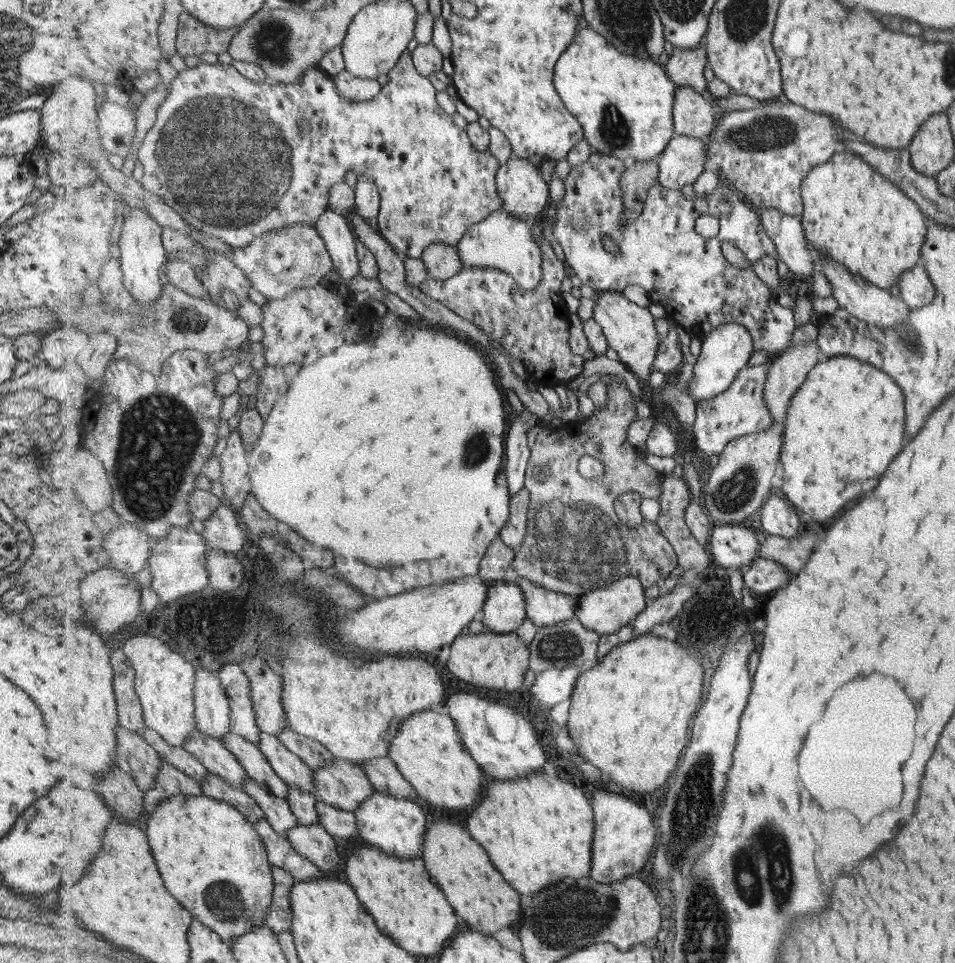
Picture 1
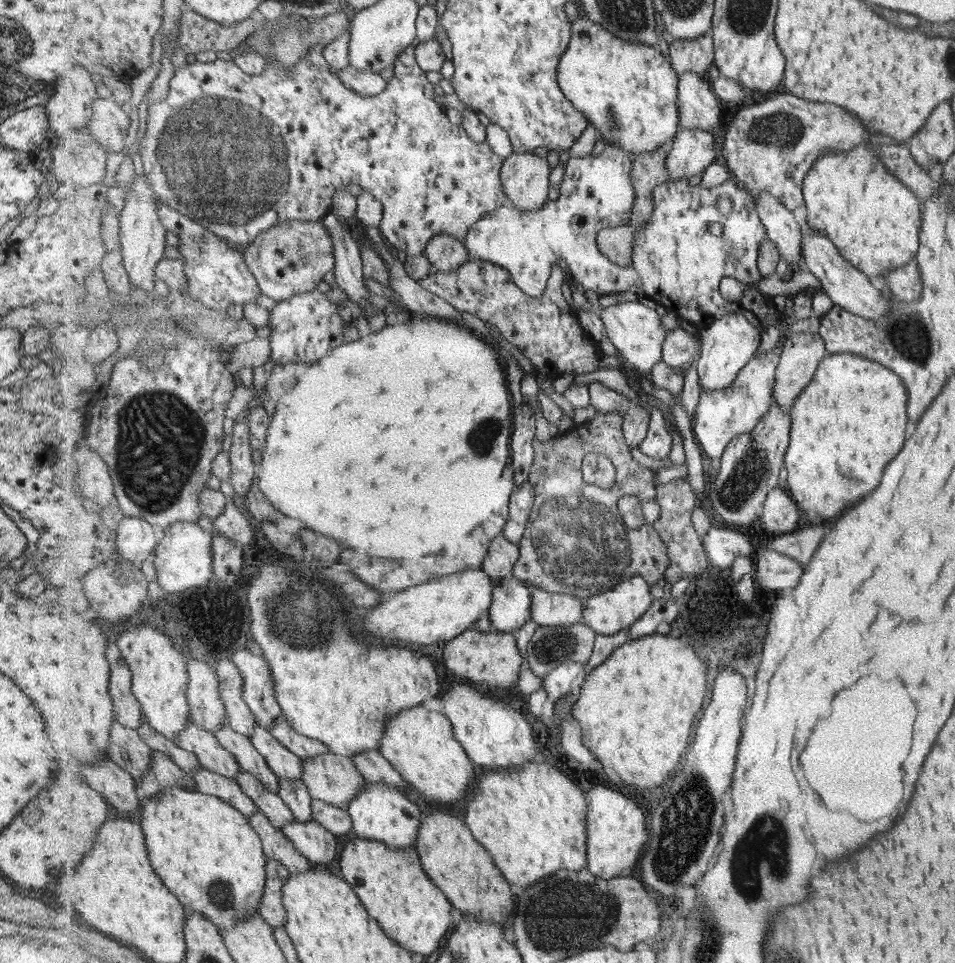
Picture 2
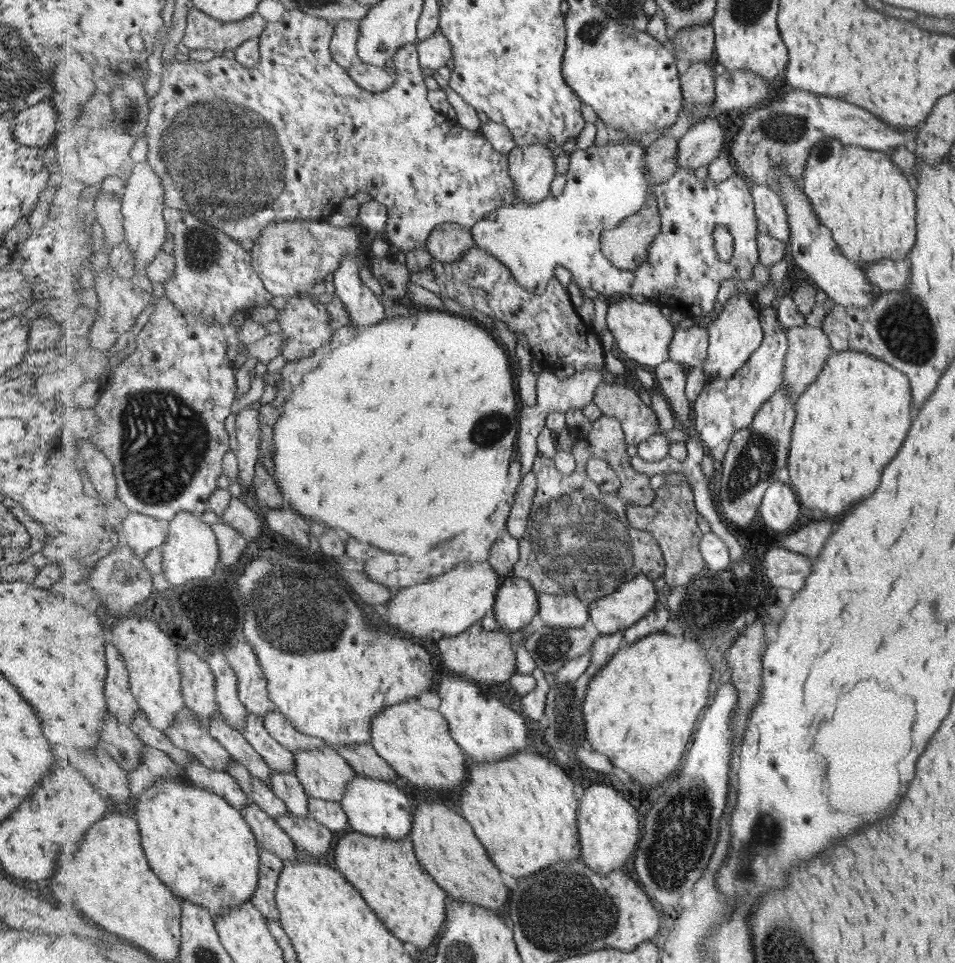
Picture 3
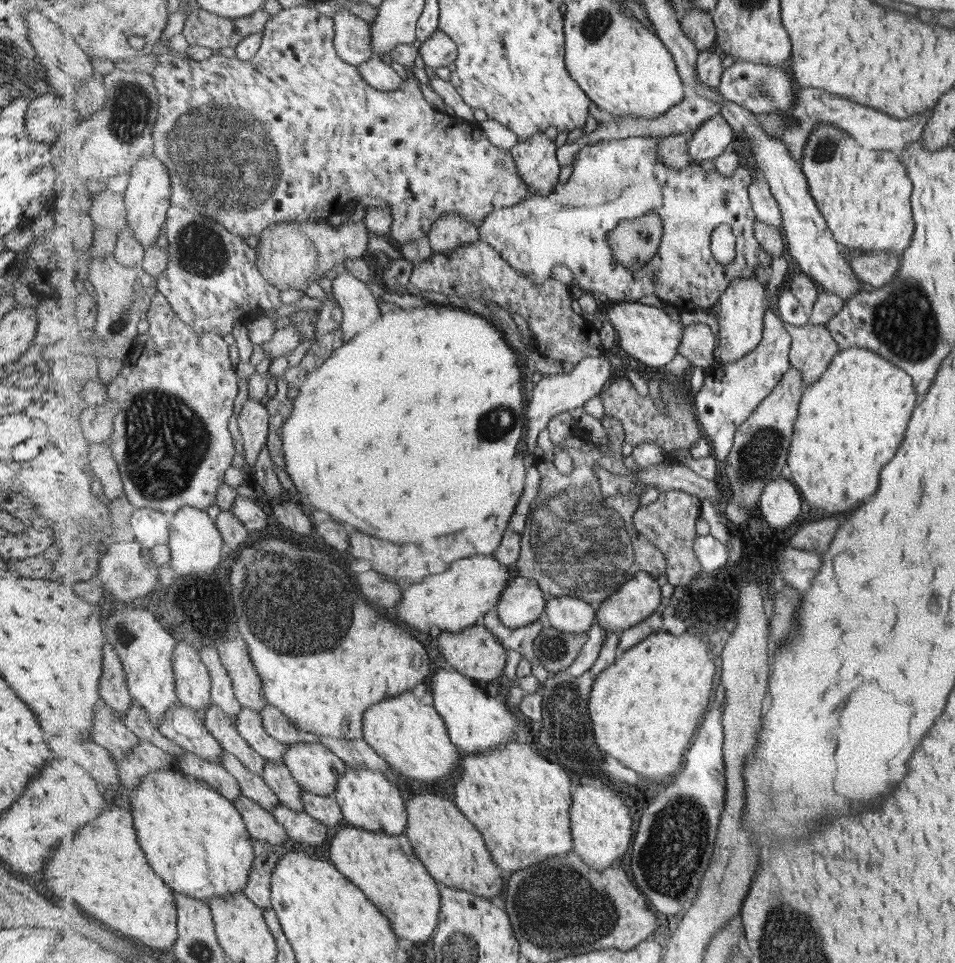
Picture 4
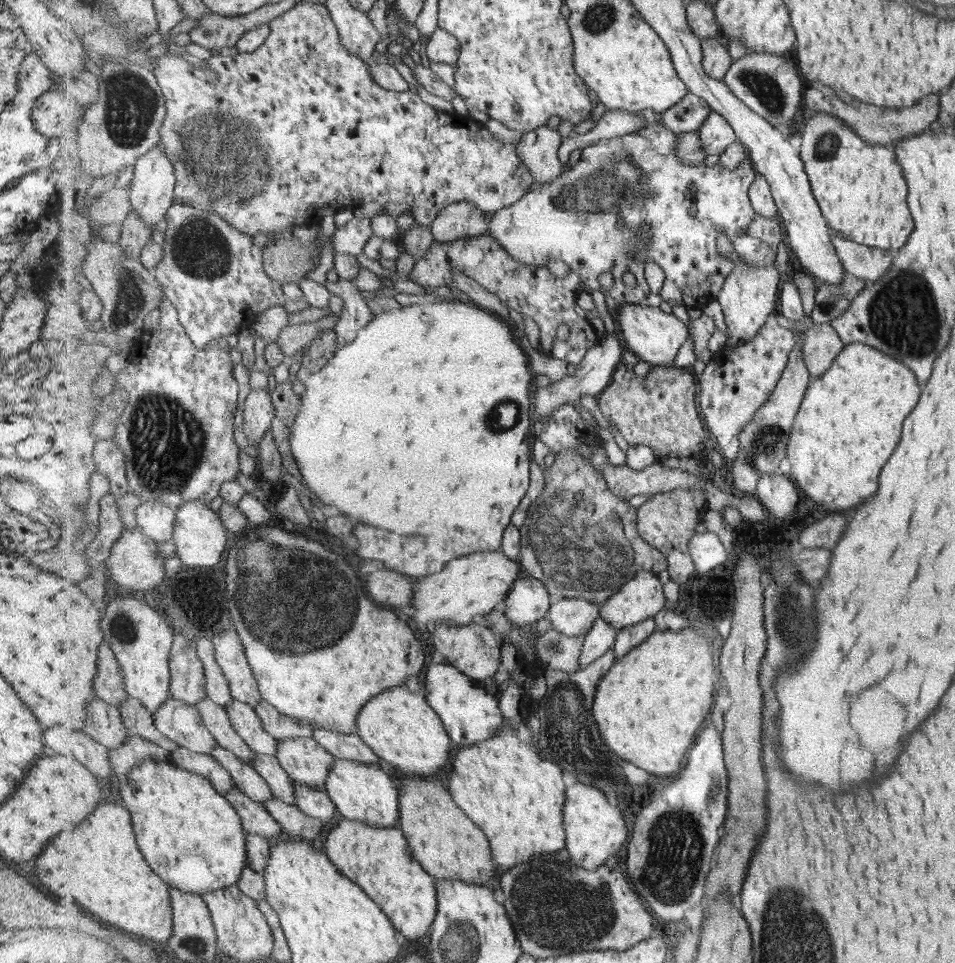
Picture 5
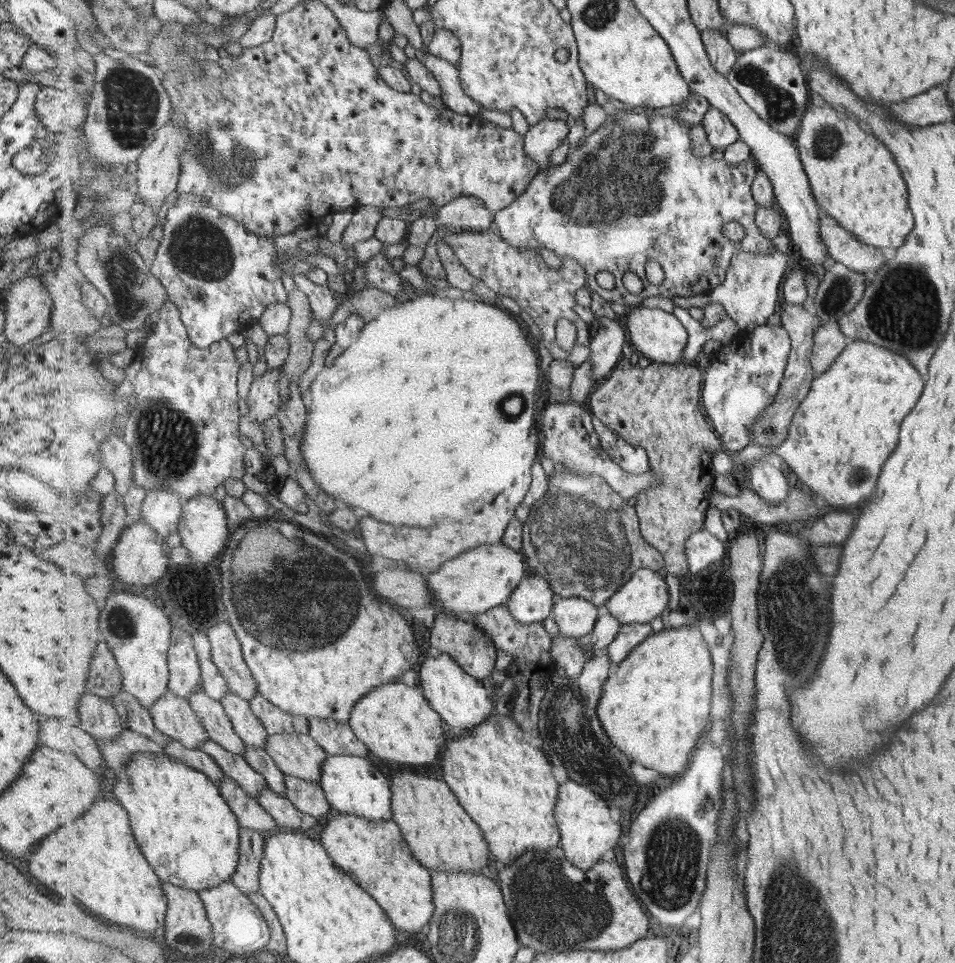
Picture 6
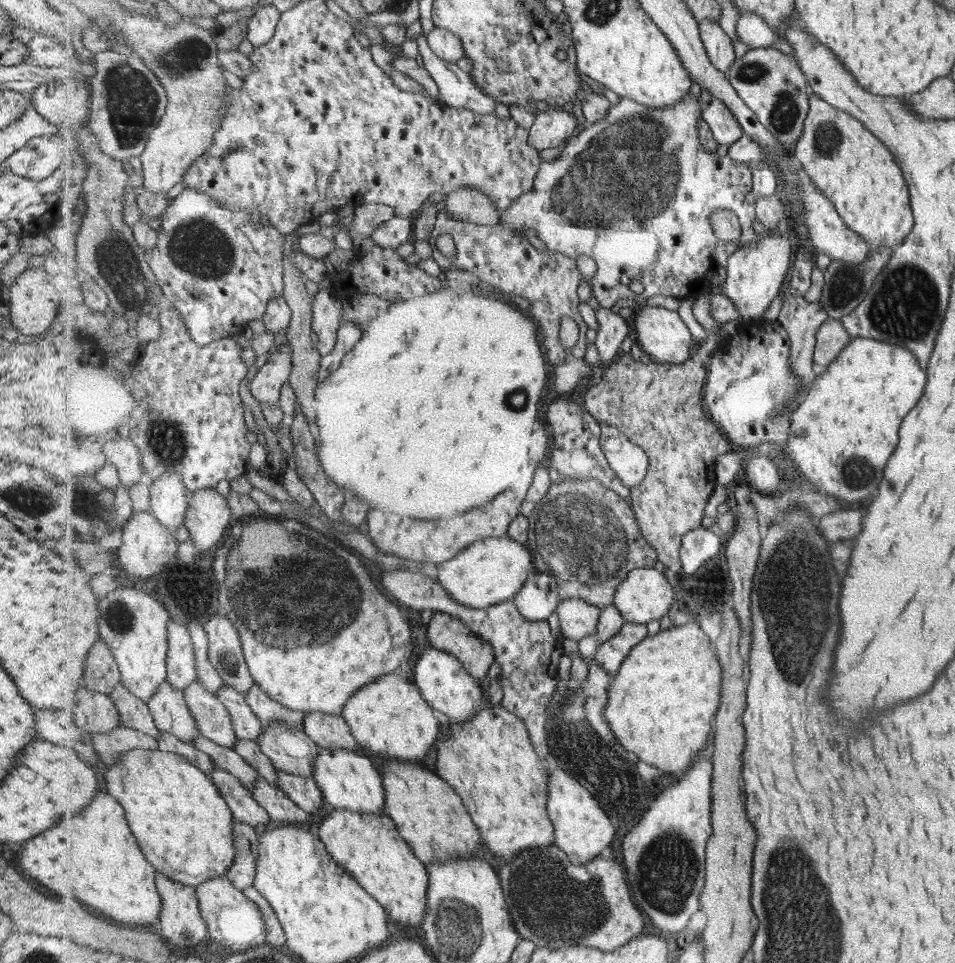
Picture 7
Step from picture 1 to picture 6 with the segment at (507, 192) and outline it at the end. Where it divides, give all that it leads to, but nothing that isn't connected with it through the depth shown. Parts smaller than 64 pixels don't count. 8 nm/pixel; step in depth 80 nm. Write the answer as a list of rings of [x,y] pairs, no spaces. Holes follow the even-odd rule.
[[[545,118],[525,134],[526,154],[540,164],[541,171],[546,171],[554,164],[551,153],[565,143],[567,134],[569,124],[565,120]]]

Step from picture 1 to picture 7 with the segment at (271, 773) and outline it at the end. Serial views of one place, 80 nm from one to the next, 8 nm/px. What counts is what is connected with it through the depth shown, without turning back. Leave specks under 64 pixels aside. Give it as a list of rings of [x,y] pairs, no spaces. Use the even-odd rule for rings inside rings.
[[[201,680],[192,682],[185,690],[187,704],[198,723],[200,734],[224,747],[234,748],[238,736],[227,710],[218,695],[209,692]]]

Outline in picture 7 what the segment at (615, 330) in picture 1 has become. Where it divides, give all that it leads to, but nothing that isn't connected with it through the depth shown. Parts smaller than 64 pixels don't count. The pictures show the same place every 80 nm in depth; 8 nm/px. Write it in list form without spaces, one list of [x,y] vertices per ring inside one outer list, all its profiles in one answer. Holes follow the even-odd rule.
[[[645,306],[644,309],[635,313],[634,320],[637,344],[653,360],[661,363],[683,364],[693,356],[695,346],[693,333],[689,332],[689,325],[677,311]]]

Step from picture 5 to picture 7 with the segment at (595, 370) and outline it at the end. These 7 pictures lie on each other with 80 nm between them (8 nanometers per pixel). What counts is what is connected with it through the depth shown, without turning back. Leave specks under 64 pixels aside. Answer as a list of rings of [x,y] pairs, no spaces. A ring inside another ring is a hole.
[[[601,306],[595,311],[599,329],[594,346],[599,352],[600,365],[607,366],[622,354],[621,346],[631,328],[621,313]]]

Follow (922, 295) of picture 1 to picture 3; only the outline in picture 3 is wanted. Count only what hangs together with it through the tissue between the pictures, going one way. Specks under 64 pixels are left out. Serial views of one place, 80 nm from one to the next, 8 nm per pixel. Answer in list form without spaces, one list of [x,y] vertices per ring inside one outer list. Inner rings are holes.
[[[883,259],[865,265],[864,271],[878,291],[906,291],[910,281],[910,262],[905,259]]]

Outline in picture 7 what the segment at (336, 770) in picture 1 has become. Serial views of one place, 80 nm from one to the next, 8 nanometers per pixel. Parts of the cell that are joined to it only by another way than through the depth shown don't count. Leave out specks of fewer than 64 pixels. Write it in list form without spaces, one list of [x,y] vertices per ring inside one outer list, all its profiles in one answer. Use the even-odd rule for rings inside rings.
[[[277,722],[264,728],[258,743],[277,770],[307,778],[314,776],[314,760],[321,754],[321,747],[303,728]]]

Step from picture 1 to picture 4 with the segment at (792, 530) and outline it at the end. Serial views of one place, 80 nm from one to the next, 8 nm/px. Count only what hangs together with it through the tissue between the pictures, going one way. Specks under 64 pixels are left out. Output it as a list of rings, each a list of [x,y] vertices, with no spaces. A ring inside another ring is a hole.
[[[781,477],[765,486],[759,510],[771,528],[779,529],[797,520],[803,508],[801,502],[797,488]]]

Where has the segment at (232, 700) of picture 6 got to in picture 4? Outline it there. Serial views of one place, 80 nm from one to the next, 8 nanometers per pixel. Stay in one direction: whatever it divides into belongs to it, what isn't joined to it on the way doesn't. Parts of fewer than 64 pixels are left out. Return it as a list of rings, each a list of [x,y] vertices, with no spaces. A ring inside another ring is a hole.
[[[243,707],[236,716],[235,727],[259,754],[265,759],[278,763],[284,762],[287,745],[277,738],[271,737],[264,727],[264,722],[259,711]]]

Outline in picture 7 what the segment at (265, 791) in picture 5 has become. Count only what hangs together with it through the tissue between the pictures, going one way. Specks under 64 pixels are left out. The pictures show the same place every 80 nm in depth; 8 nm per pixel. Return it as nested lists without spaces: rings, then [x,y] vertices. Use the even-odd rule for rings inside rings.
[[[205,736],[195,738],[194,745],[203,752],[210,754],[217,767],[234,774],[249,789],[255,786],[258,772],[234,748],[224,747]]]

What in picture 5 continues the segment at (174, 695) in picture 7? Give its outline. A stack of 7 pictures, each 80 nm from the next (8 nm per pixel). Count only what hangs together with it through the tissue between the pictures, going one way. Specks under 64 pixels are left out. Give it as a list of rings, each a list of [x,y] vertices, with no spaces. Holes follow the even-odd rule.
[[[171,696],[153,715],[156,727],[181,747],[211,755],[215,746],[219,745],[196,705]]]

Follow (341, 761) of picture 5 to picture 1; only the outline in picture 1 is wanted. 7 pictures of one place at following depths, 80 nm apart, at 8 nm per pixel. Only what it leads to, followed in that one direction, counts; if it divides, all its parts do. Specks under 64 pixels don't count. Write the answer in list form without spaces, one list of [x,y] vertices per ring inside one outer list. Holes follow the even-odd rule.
[[[375,791],[354,813],[358,819],[358,834],[365,842],[378,846],[384,853],[404,859],[424,856],[426,832],[429,830],[427,814],[411,799],[400,799],[383,791]]]

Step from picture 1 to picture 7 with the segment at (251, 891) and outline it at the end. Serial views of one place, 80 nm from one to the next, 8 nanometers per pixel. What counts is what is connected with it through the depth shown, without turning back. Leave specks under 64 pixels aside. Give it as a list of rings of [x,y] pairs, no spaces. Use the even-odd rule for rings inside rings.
[[[136,748],[118,756],[117,762],[105,768],[107,790],[126,809],[127,820],[147,860],[156,870],[174,881],[197,888],[214,878],[228,874],[235,860],[235,824],[233,811],[214,780],[197,768],[186,756],[161,749]]]

